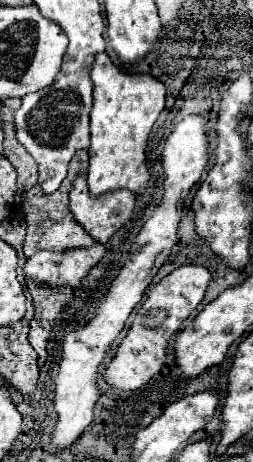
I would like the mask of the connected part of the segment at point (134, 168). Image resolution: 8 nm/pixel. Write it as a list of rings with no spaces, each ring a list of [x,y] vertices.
[[[106,53],[96,55],[96,63],[92,65],[92,81],[94,81],[94,107],[90,113],[90,133],[92,133],[92,145],[90,145],[90,171],[88,171],[88,187],[90,195],[98,197],[106,191],[116,189],[130,189],[136,195],[144,193],[150,181],[150,173],[146,167],[146,143],[148,135],[152,131],[152,125],[156,123],[158,115],[164,109],[164,85],[154,79],[152,75],[128,75],[122,69],[118,69]]]

